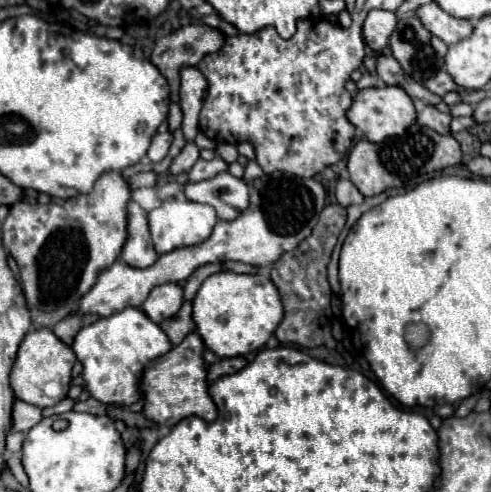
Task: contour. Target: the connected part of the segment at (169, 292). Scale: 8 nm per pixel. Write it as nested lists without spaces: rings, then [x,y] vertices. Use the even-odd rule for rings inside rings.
[[[165,283],[153,287],[141,309],[153,323],[159,325],[165,319],[173,317],[181,309],[181,305],[183,305],[183,289],[177,283]]]

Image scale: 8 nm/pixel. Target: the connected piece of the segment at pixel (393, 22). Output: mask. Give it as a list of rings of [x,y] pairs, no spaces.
[[[371,11],[363,25],[363,37],[365,43],[375,51],[383,53],[389,45],[389,35],[397,27],[397,17],[393,11]]]

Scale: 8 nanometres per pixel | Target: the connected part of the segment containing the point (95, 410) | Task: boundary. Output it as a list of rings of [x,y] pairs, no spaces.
[[[89,397],[85,403],[77,401],[75,409],[77,409],[77,411],[91,413],[91,415],[105,415],[105,413],[107,413],[107,405],[103,405],[101,401],[97,401],[97,399],[93,399],[93,397]]]

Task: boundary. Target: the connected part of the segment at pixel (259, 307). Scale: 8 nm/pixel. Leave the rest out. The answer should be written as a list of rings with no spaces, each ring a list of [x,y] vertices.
[[[221,271],[217,275],[211,275],[203,281],[201,289],[197,291],[197,297],[193,299],[193,321],[197,323],[197,331],[203,337],[205,345],[215,351],[219,357],[237,357],[237,355],[249,355],[259,351],[267,339],[273,335],[277,325],[283,319],[283,303],[277,287],[269,279],[269,273],[231,273]]]

